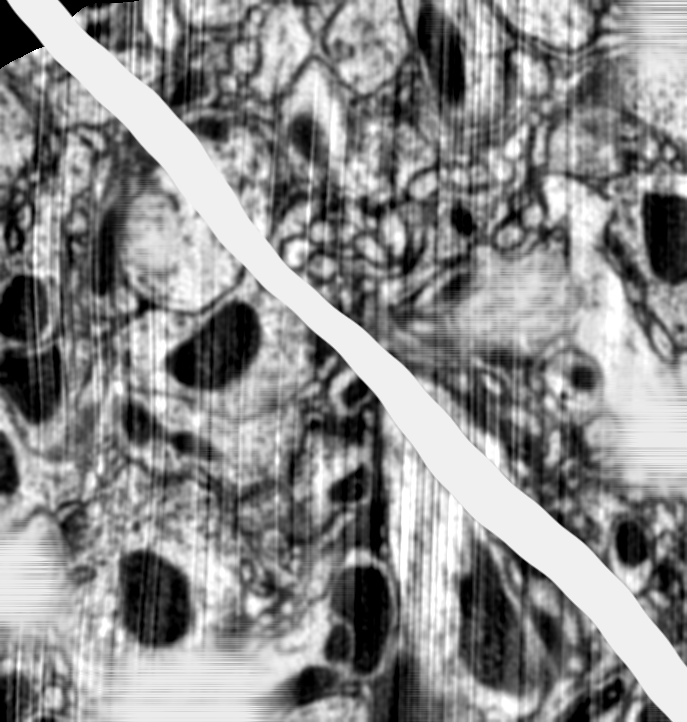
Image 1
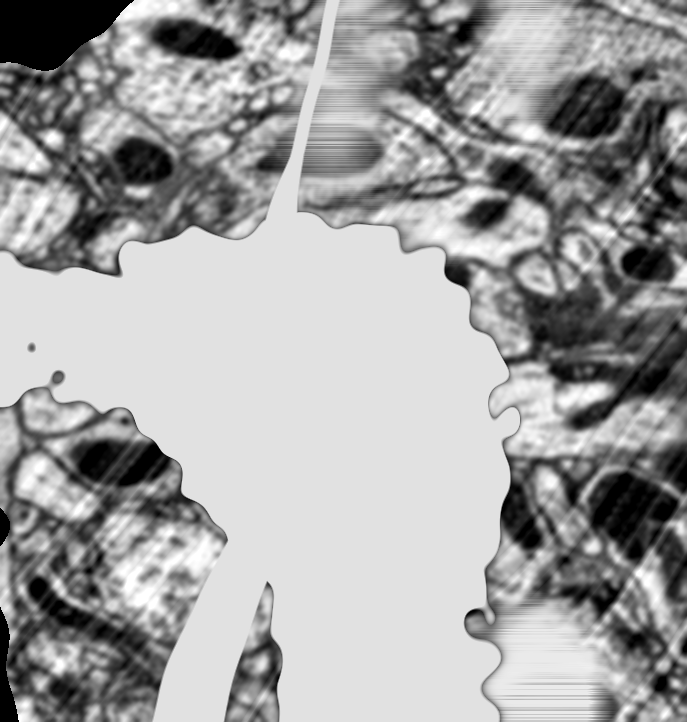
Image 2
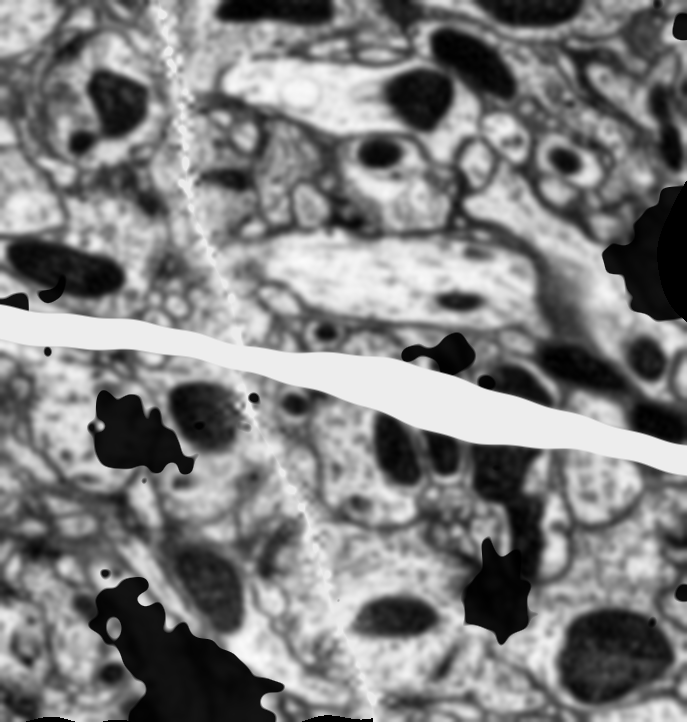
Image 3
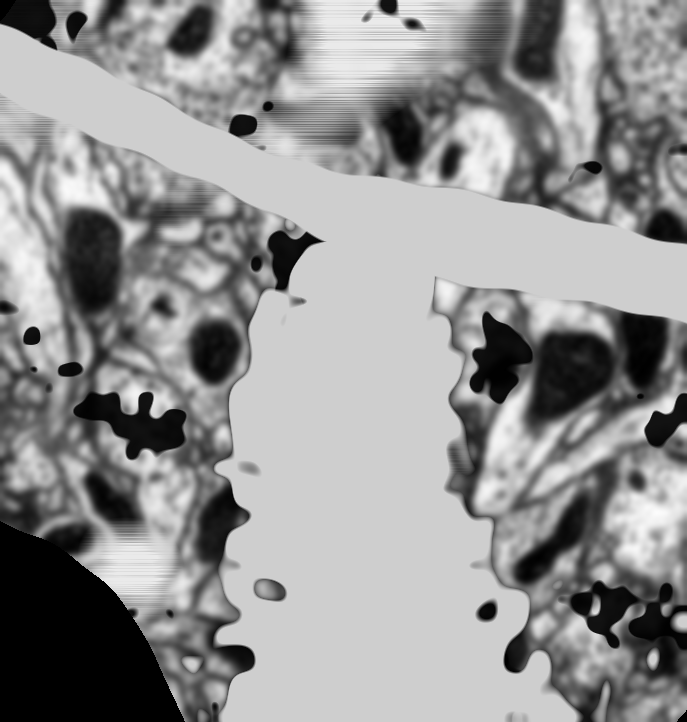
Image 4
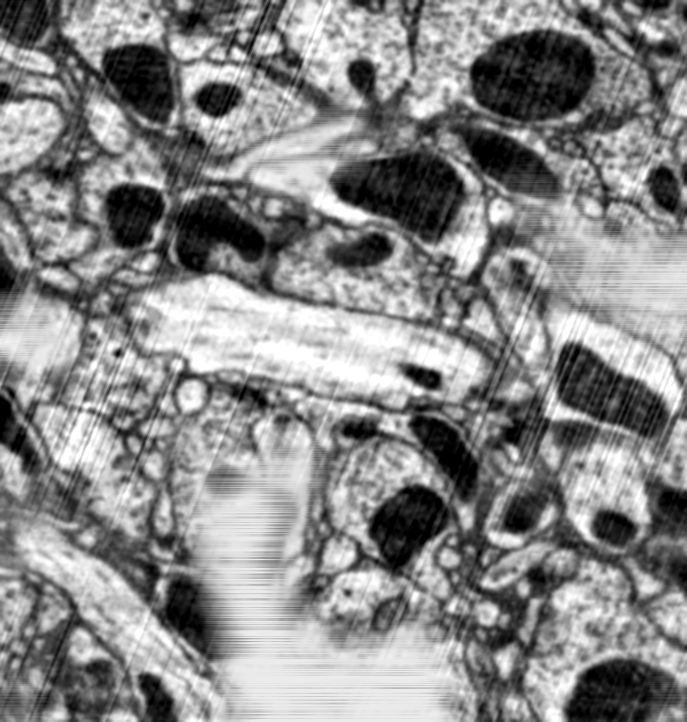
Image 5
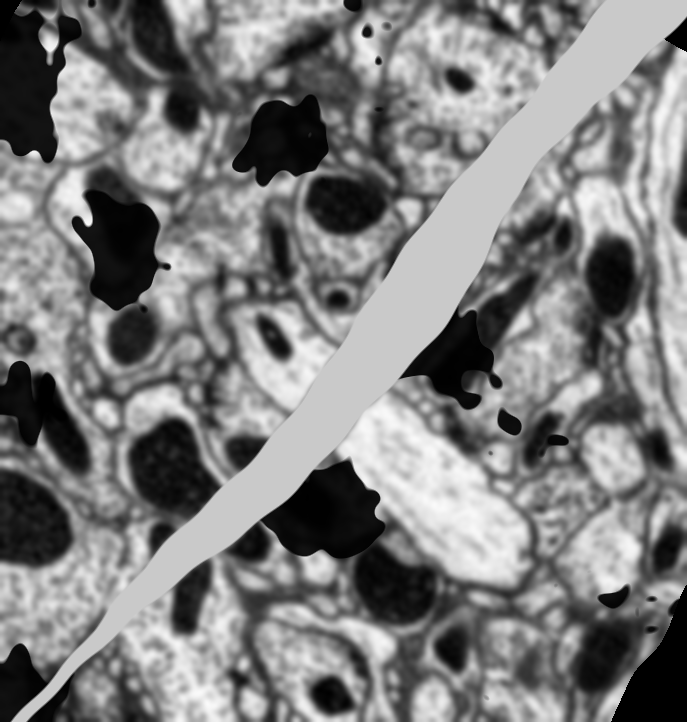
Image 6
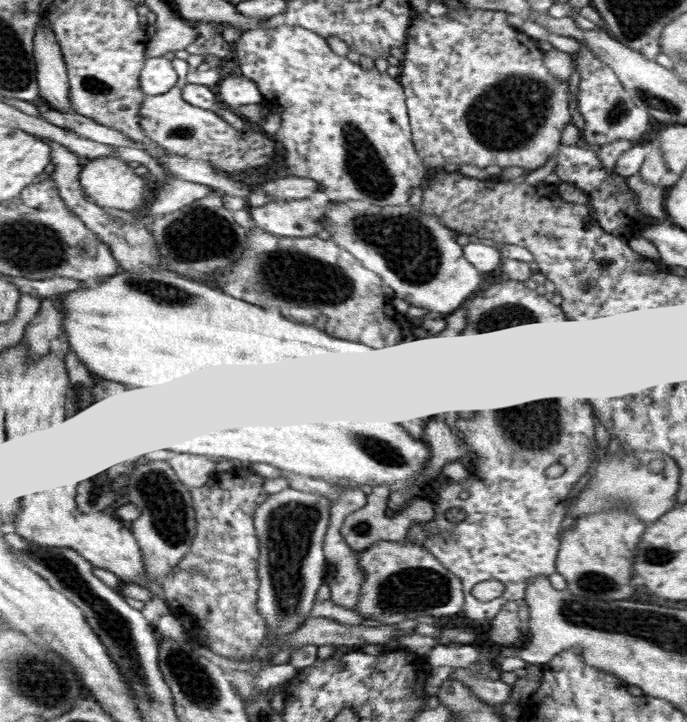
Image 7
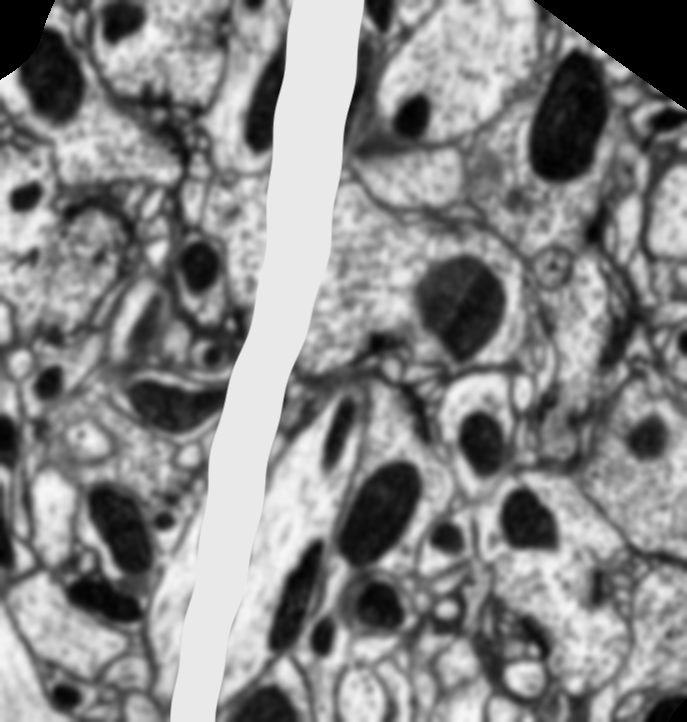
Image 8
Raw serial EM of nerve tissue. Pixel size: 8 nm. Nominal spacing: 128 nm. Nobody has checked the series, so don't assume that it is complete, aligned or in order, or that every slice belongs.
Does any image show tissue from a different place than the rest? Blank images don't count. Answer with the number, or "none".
none

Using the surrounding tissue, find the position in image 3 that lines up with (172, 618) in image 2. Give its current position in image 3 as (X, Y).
(93, 468)

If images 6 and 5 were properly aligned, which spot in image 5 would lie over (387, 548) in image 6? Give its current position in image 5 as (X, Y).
(241, 254)

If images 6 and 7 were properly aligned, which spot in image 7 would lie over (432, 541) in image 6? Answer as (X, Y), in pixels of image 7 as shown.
(186, 298)

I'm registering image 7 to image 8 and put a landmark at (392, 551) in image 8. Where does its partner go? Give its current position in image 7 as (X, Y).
(261, 245)

